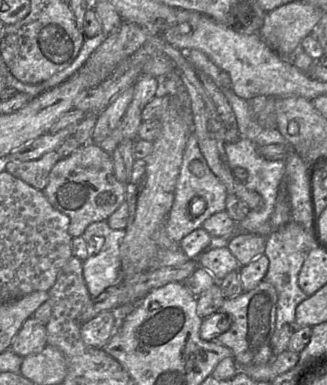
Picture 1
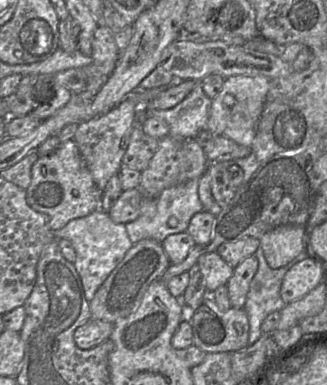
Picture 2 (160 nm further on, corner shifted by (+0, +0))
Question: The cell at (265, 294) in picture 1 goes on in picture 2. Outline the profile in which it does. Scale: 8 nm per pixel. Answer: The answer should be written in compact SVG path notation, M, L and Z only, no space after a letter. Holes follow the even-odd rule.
M205 291L196 309L185 308L184 319L192 327L193 345L205 352L234 352L247 347L249 338L249 320L243 308L230 307L220 310L213 300L213 295Z

